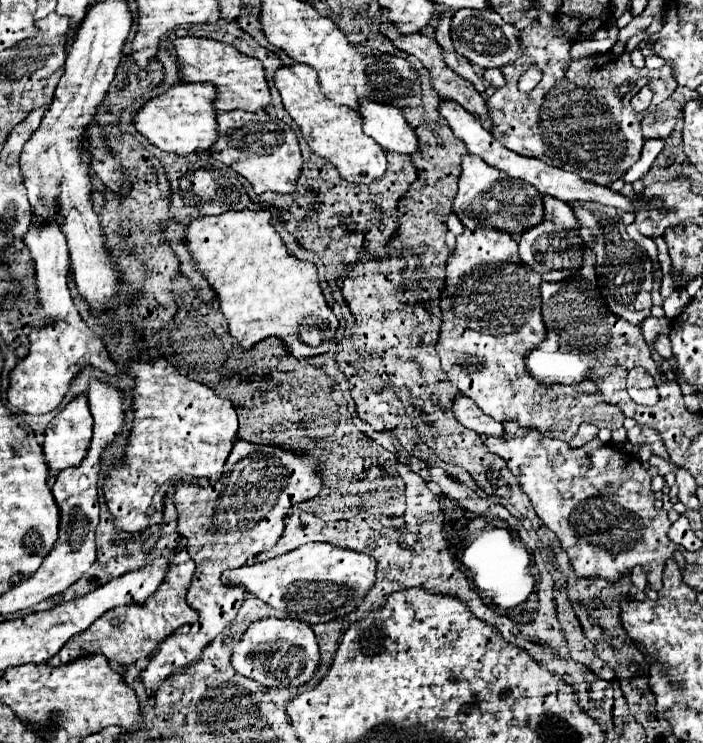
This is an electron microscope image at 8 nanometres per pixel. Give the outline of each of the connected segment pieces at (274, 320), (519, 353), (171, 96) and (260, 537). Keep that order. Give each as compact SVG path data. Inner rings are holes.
M239 210L239 212L225 212L219 216L197 218L189 222L185 236L183 236L191 260L197 270L207 280L209 288L215 292L219 300L219 308L229 324L231 336L243 346L251 350L265 338L279 338L283 340L287 352L295 358L309 358L323 354L335 346L335 332L339 330L339 320L335 318L333 310L327 306L323 292L317 282L317 268L311 262L303 262L293 258L285 244L281 242L279 234L271 224L269 210Z
M479 226L475 230L465 228L463 234L457 236L457 244L447 258L447 276L445 288L439 296L439 306L443 310L437 354L441 358L441 368L447 374L449 382L459 388L461 394L475 400L475 404L495 418L503 420L519 420L519 424L535 424L539 432L549 438L569 440L581 422L595 424L597 428L617 430L623 426L623 412L617 406L611 406L599 398L591 396L591 387L596 387L591 376L575 386L563 384L541 384L537 382L525 368L523 358L547 338L547 328L541 316L541 276L527 268L517 254L517 242L509 232Z
M175 84L161 96L151 98L147 104L143 104L135 112L133 124L139 134L143 134L163 152L185 156L197 150L209 150L217 140L213 98L215 90L211 88L211 84Z
M237 440L231 456L225 462L225 468L229 468L229 474L223 474L221 480L217 480L213 486L175 486L173 502L179 516L177 532L187 540L187 552L197 564L197 572L187 592L187 604L199 614L199 622L175 630L151 656L147 668L139 676L151 698L155 696L161 682L175 672L175 668L183 668L195 662L203 648L235 620L237 610L245 600L245 588L219 584L221 572L225 568L243 566L257 552L269 550L273 544L277 544L285 528L285 508L311 500L321 492L323 486L319 472L321 462L317 462L315 456L297 456L295 452L287 452L279 446L257 446L245 440ZM273 508L279 508L281 514L273 516L269 512ZM241 520L253 520L253 526L241 528Z

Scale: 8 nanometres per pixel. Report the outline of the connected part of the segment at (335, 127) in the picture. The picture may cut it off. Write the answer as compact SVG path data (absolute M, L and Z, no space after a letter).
M299 62L281 66L275 72L275 88L281 94L283 108L299 126L311 150L317 156L329 160L347 182L369 184L377 178L383 178L387 170L387 158L383 148L375 140L363 134L357 110L351 110L347 106L337 106L331 100L327 100L323 92L319 92L319 82L311 66Z

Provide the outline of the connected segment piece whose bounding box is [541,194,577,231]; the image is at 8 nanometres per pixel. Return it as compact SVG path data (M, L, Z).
M541 194L541 198L543 198L543 218L551 220L556 226L563 226L565 230L573 229L577 219L573 216L569 204L547 194Z

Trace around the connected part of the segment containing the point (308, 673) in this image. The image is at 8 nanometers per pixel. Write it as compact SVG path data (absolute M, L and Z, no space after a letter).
M263 618L253 622L233 650L233 668L265 686L287 686L295 678L303 686L317 670L319 646L309 624L291 618Z

